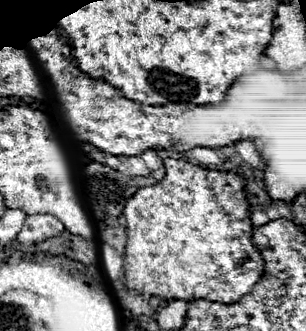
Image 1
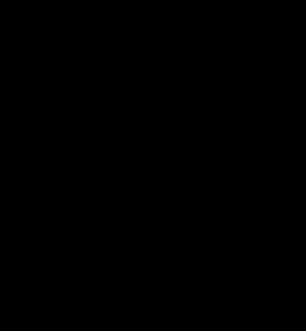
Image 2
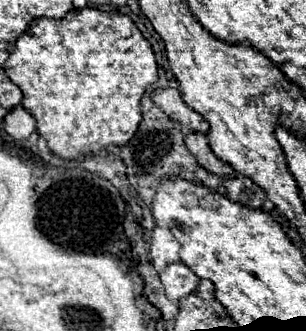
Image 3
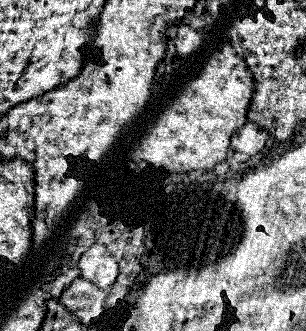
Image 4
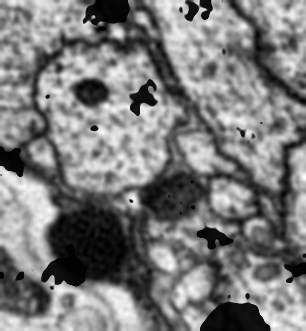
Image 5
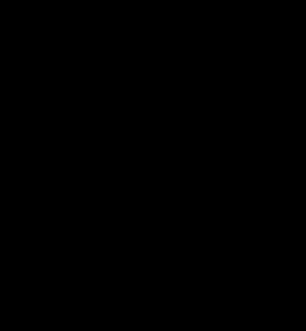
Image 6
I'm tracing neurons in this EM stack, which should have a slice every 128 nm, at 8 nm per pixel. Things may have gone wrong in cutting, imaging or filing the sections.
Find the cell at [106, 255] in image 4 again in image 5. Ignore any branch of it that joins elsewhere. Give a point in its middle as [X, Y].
[195, 286]

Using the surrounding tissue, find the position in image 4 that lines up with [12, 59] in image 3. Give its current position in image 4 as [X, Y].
[252, 68]

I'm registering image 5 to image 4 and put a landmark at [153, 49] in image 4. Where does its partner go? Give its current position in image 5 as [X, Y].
[168, 37]

